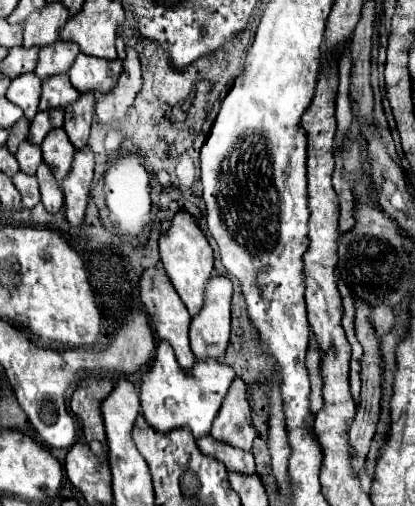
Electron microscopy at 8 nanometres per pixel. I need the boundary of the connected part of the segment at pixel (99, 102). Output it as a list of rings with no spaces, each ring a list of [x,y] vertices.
[[[126,46],[126,60],[122,64],[122,74],[114,88],[106,94],[100,94],[94,104],[96,118],[108,122],[110,118],[124,118],[128,108],[132,106],[136,94],[140,92],[142,76],[140,76],[140,60],[138,52]]]

